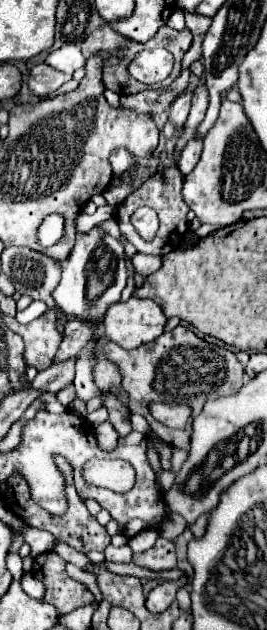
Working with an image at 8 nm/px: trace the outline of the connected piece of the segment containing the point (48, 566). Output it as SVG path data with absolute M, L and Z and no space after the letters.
M46 552L34 558L32 576L46 586L44 600L48 604L54 604L58 614L68 614L80 606L94 602L92 592L66 574L64 560L56 552Z

